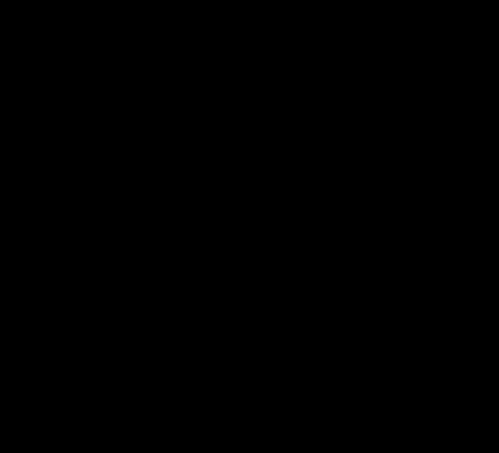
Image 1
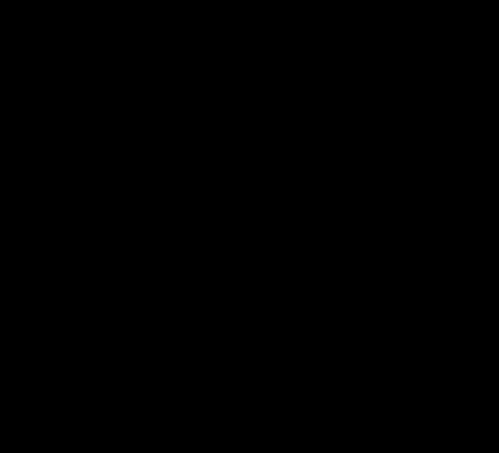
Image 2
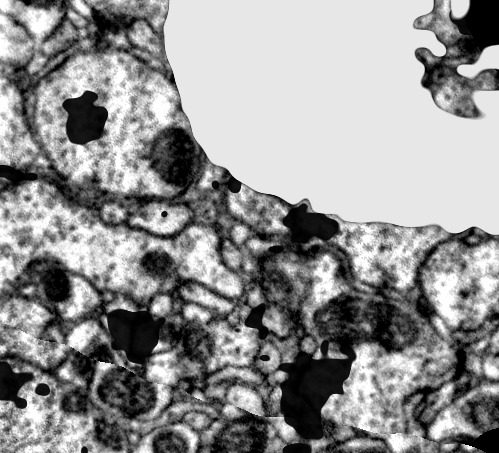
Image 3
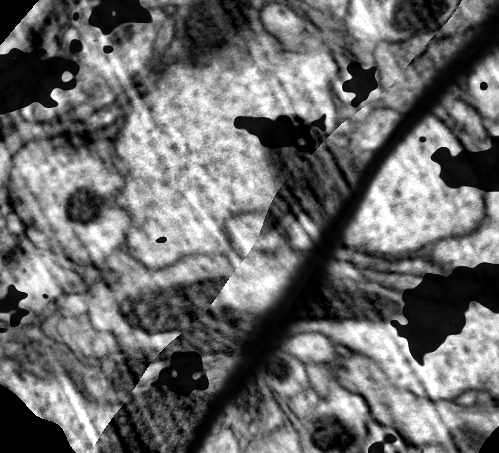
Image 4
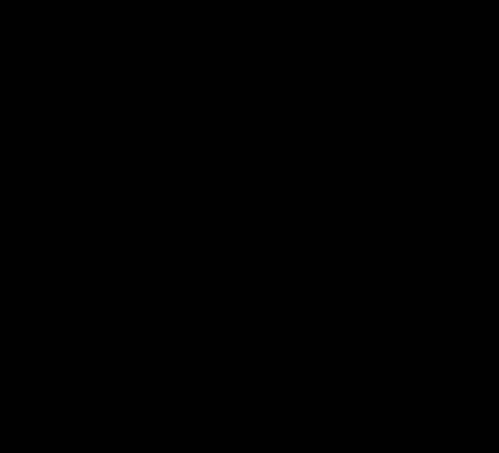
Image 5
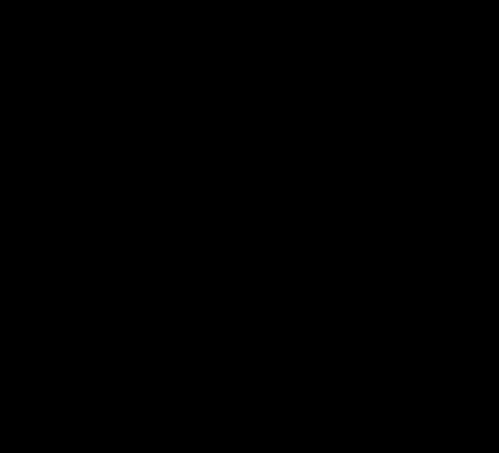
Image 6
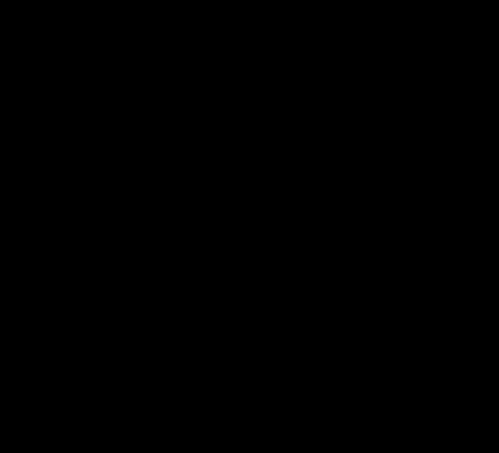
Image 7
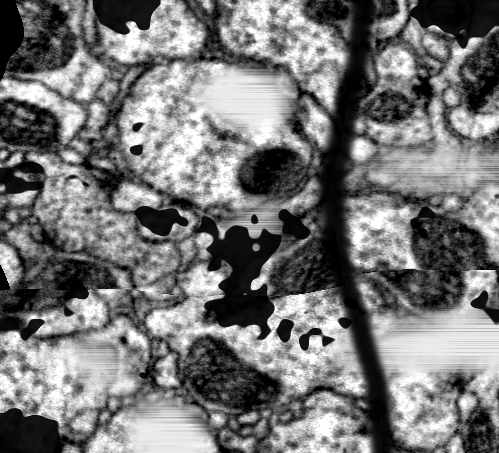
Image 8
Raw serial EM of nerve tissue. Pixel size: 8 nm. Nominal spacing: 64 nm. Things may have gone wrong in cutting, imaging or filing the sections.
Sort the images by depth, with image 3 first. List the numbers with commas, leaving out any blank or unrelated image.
3, 8, 4

